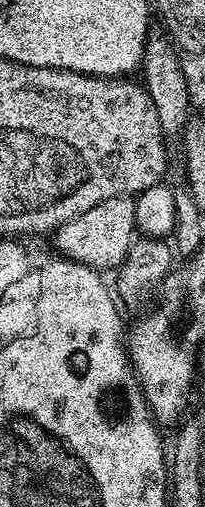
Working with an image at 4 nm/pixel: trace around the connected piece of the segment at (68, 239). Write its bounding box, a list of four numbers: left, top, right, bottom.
[53,195,136,273]

